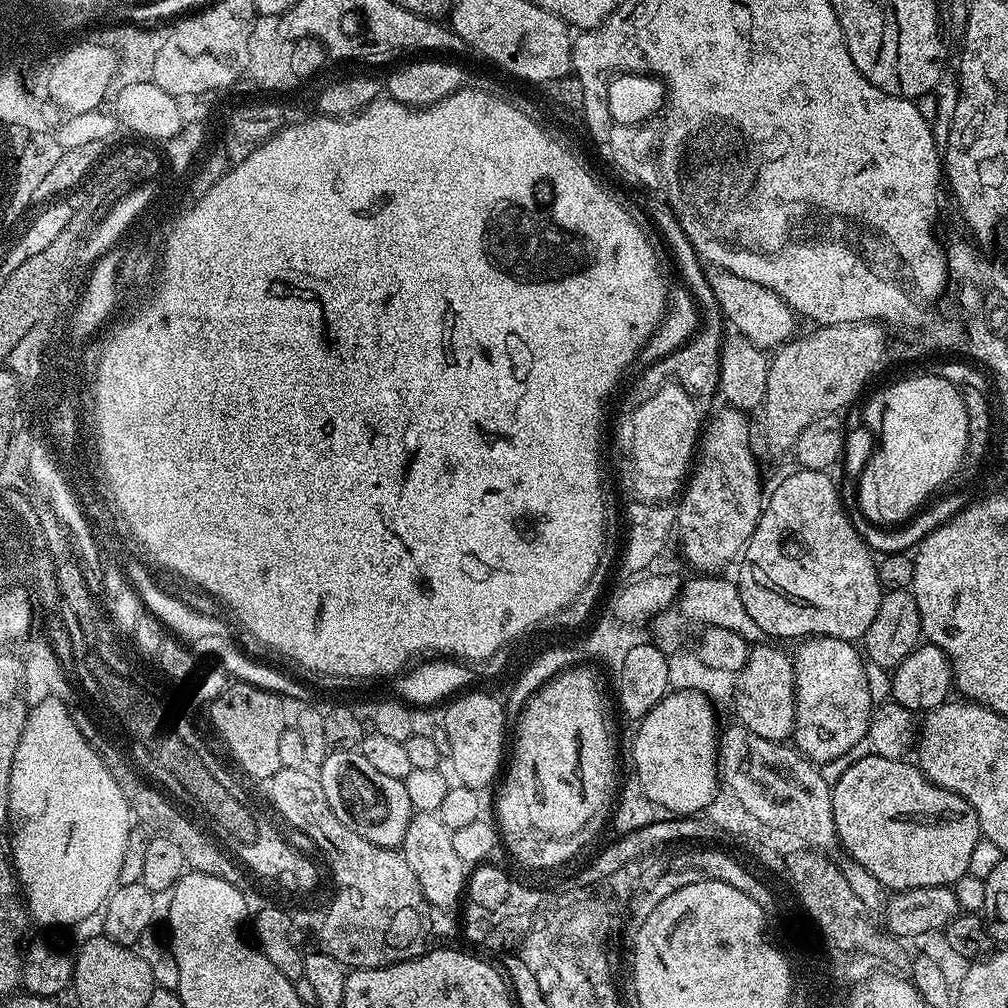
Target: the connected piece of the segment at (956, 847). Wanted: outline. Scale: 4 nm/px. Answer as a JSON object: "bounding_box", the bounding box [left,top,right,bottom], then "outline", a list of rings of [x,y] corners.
{"bounding_box":[831,755,982,888],"outline":[[[870,755],[855,761],[842,778],[831,785],[831,792],[839,847],[865,867],[884,888],[938,888],[965,879],[970,854],[982,838],[978,818],[962,797],[927,780],[915,763]]]}

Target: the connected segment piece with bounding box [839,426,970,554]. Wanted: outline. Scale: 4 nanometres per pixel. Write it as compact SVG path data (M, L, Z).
M861 426L861 428L856 428L853 431L851 429L847 433L842 457L842 469L844 468L847 476L850 478L846 479L844 482L842 480L839 489L840 498L844 504L848 517L851 519L851 524L858 530L859 536L866 541L868 547L875 553L887 554L890 552L909 551L916 547L924 538L928 537L937 526L945 524L954 514L960 513L964 508L968 507L970 496L967 496L964 492L954 492L946 496L941 495L938 498L941 498L940 500L936 501L932 506L927 505L924 509L921 509L916 517L913 517L901 528L891 530L881 525L876 525L872 521L866 519L864 512L859 508L859 481L857 479L859 479L862 470L865 468L866 464L868 464L874 448L875 436L867 427Z

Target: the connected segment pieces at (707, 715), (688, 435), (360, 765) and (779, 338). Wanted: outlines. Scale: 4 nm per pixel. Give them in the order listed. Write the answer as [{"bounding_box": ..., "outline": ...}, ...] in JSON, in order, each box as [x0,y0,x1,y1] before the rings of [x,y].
[{"bounding_box":[632,688,722,814],"outline":[[[693,688],[679,689],[669,691],[668,695],[662,697],[658,706],[644,715],[643,720],[639,721],[636,737],[632,740],[632,764],[636,767],[634,772],[635,779],[640,781],[640,788],[646,795],[654,801],[661,809],[663,808],[689,808],[692,814],[703,813],[712,805],[717,788],[722,784],[721,770],[717,765],[717,747],[718,747],[718,728],[716,730],[716,712],[713,701],[707,698],[703,693]]]},{"bounding_box":[612,383,712,504],"outline":[[[670,383],[658,390],[653,398],[644,402],[642,406],[631,409],[618,424],[614,432],[612,454],[614,468],[619,482],[628,492],[633,503],[652,504],[668,502],[675,493],[681,491],[687,470],[684,470],[684,456],[690,456],[698,446],[700,433],[707,421],[712,404],[700,404],[700,397],[692,397],[690,393],[676,384]]]},{"bounding_box":[318,750,413,849],"outline":[[[359,750],[329,751],[319,765],[318,777],[330,809],[334,810],[334,814],[338,816],[343,825],[350,827],[354,833],[360,834],[362,838],[366,838],[366,841],[377,844],[378,847],[399,849],[403,845],[406,826],[413,813],[410,797],[406,795],[404,781],[386,778],[386,774],[374,770],[374,766],[370,766],[370,762],[362,758]]]},{"bounding_box":[706,266,797,350],"outline":[[[712,266],[706,270],[706,274],[715,300],[729,325],[737,333],[752,341],[757,348],[772,350],[781,347],[795,335],[797,313],[780,295],[774,294],[768,287],[759,286],[758,282],[730,274],[724,268]]]}]

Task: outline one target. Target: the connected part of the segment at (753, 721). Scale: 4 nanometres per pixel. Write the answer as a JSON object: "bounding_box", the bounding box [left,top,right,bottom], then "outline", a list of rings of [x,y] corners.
{"bounding_box":[734,643,796,742],"outline":[[[771,643],[757,644],[749,651],[748,661],[736,676],[734,707],[735,718],[760,738],[784,742],[793,735],[796,726],[796,665],[793,657],[780,648],[771,648]]]}

